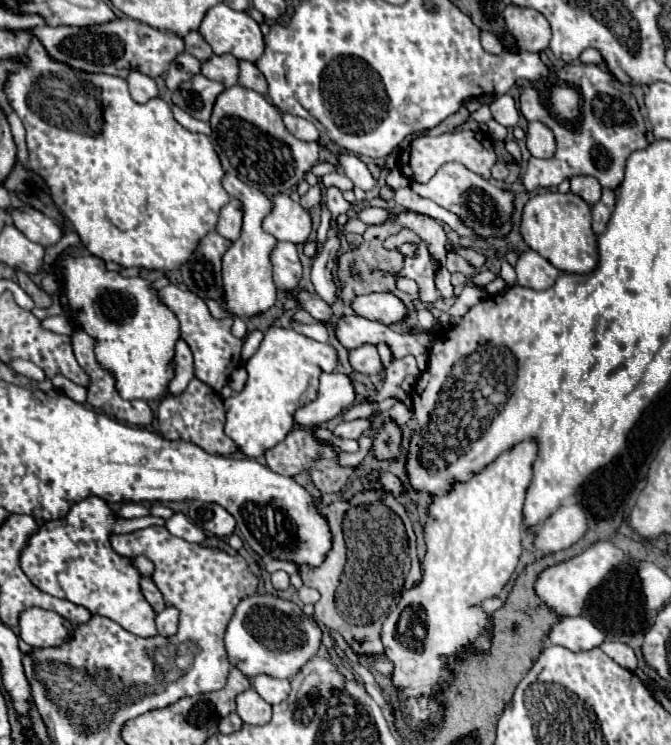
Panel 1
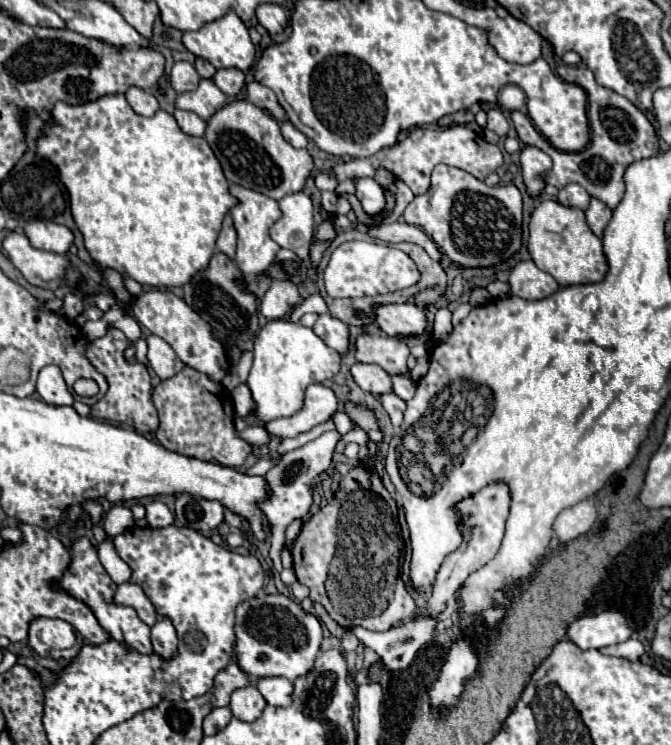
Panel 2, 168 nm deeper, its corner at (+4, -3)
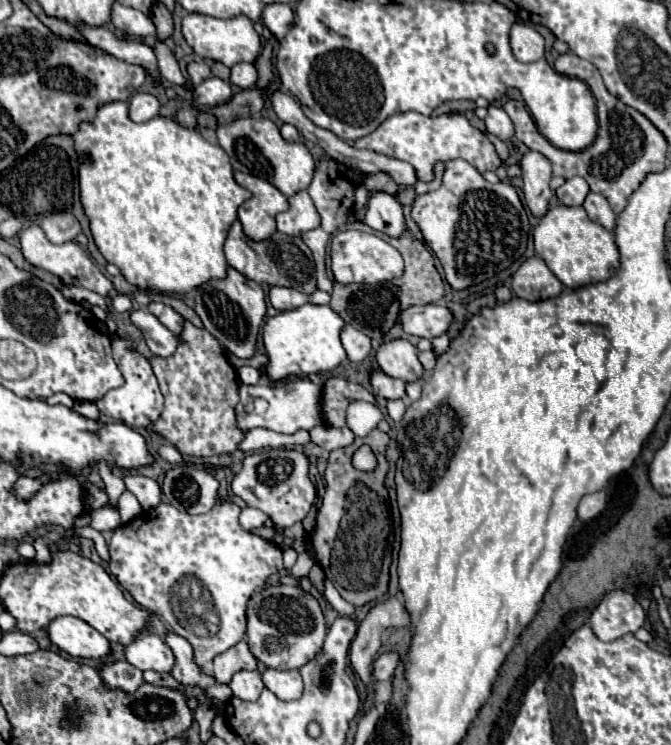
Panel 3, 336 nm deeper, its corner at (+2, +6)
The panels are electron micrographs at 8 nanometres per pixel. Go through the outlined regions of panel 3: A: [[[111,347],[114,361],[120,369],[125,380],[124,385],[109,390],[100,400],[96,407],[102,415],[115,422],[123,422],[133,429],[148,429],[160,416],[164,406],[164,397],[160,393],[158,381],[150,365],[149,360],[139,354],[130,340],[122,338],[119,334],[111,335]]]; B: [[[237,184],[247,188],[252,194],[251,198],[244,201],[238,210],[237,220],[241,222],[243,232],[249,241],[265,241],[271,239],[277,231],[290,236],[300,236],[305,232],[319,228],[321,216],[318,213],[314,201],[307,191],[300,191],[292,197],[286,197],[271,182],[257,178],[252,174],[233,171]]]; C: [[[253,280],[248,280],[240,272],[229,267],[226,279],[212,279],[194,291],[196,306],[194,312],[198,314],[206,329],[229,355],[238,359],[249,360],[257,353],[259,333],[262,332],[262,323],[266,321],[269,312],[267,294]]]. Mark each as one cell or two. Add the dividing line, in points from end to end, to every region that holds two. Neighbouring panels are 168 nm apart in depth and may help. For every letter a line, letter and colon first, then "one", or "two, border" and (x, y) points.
A: one
B: two, border (289, 197), (287, 200), (288, 208), (281, 211), (274, 219), (277, 230)
C: one

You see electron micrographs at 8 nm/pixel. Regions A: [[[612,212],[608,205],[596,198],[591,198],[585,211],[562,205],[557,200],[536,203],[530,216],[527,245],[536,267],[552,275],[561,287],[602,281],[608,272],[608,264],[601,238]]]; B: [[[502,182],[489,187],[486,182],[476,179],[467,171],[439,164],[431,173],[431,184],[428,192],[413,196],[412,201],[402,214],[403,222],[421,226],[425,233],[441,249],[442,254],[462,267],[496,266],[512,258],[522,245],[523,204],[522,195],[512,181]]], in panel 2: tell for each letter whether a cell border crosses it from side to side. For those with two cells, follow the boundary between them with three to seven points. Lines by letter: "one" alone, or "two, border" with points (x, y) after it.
A: two, border (585, 211), (584, 218), (586, 224), (600, 238)
B: one

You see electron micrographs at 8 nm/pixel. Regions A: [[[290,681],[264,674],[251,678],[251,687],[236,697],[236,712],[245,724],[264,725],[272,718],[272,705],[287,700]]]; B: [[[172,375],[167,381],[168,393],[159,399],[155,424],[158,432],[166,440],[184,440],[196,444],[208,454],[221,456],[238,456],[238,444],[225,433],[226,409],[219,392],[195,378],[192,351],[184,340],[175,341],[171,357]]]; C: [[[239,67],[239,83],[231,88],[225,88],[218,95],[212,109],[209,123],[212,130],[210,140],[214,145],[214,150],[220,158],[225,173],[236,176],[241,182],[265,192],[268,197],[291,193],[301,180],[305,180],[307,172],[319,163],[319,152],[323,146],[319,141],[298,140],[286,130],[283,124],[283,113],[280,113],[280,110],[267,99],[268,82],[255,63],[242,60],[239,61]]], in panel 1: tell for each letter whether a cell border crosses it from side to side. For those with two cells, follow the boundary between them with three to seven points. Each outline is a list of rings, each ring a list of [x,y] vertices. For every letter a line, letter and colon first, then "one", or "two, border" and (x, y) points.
A: two, border (251, 687), (261, 697), (271, 705)
B: two, border (194, 376), (181, 391), (168, 393)
C: two, border (238, 83), (252, 89), (266, 97)

